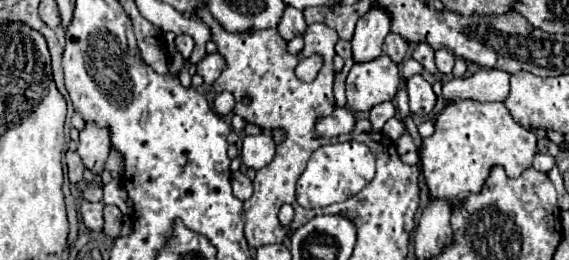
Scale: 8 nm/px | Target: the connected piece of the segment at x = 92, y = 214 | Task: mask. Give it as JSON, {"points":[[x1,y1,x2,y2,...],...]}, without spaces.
{"points":[[82,202,80,206,80,214,82,214,82,222,86,228,90,230,102,230,102,208,104,208,104,202]]}

